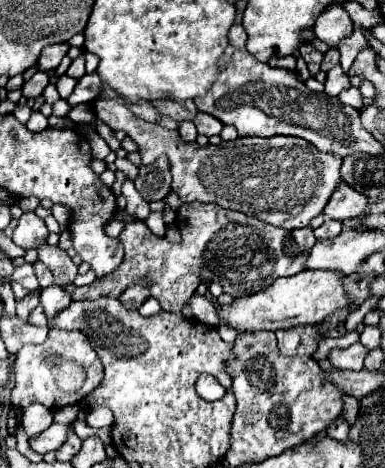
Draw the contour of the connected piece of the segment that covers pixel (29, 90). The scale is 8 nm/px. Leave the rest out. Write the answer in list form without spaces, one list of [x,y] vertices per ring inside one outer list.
[[[36,71],[34,77],[22,85],[22,97],[26,97],[26,99],[38,99],[40,93],[42,93],[42,89],[46,85],[48,85],[48,73]]]

